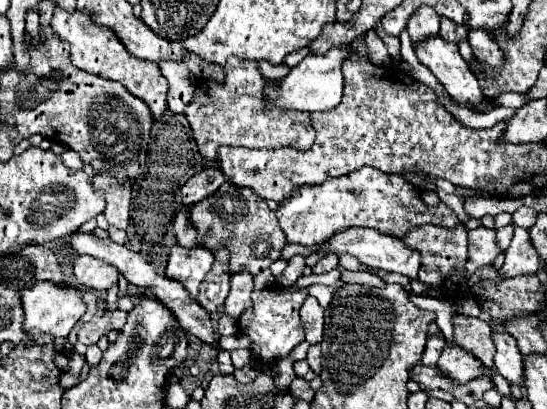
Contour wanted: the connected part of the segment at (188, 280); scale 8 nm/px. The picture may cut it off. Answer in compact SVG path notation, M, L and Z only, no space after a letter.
M174 246L168 258L166 276L170 280L180 282L192 298L198 296L198 286L204 280L204 276L210 272L214 264L214 256L208 248L182 248Z

